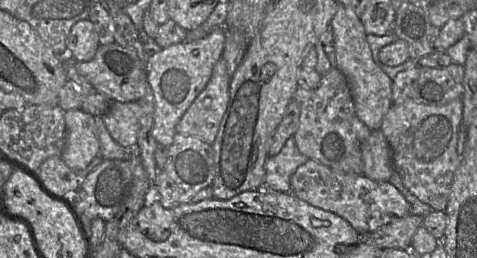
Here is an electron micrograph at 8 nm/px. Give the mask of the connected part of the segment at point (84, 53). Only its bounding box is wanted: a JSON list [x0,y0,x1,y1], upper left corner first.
[67,18,100,62]

